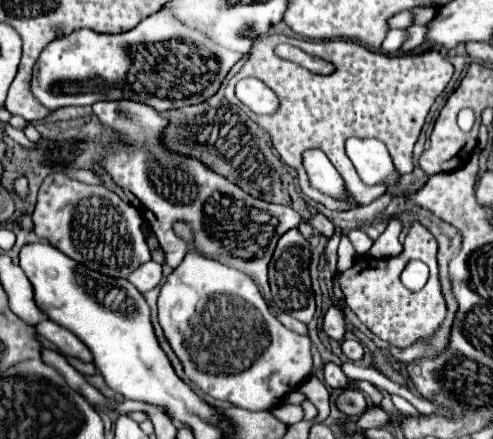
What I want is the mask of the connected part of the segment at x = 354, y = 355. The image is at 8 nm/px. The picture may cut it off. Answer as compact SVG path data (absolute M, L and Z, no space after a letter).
M344 340L342 342L342 352L346 354L346 358L350 358L354 362L364 358L364 348L362 348L362 344L358 340Z

